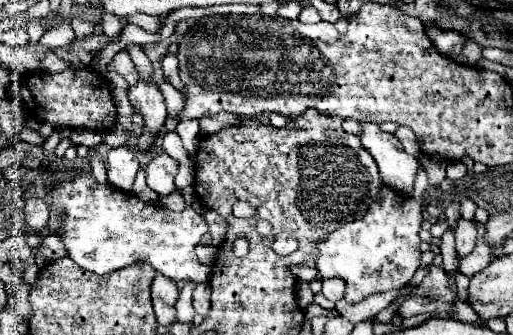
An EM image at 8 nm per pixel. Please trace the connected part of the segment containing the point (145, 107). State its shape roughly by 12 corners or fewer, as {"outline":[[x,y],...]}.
{"outline":[[154,80],[128,86],[128,100],[146,120],[136,146],[146,150],[168,116]]}

